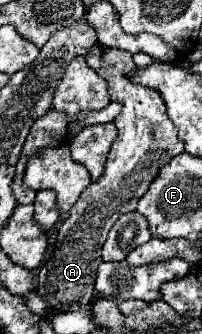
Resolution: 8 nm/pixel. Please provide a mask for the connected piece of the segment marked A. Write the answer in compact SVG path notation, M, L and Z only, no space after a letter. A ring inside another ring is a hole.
M92 47L86 57L86 63L108 81L108 91L112 101L120 101L124 105L122 113L116 117L118 137L108 155L106 171L100 181L90 183L88 189L80 195L76 205L70 209L70 215L62 223L56 239L56 247L52 257L38 273L38 293L52 309L58 311L78 311L84 309L94 295L94 279L98 265L102 263L100 249L106 241L108 231L118 221L120 215L128 211L136 211L136 203L148 191L148 185L160 169L176 155L184 151L184 143L178 139L176 125L166 115L164 101L160 93L154 89L136 85L128 81L124 75L132 71L136 65L128 51L110 49L110 47Z

